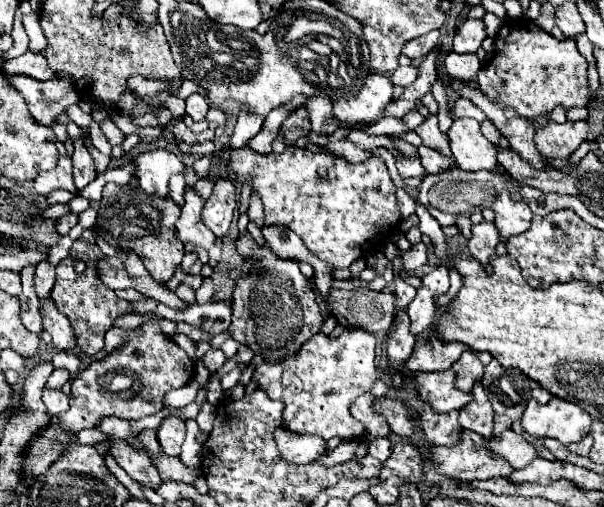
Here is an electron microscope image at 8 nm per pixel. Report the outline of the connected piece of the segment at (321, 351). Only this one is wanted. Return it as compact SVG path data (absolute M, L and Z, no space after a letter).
M355 326L333 340L319 332L311 336L295 356L287 358L289 360L279 364L263 362L253 372L259 388L263 388L271 400L285 404L283 420L287 428L295 434L317 434L325 440L335 436L341 440L361 438L365 428L349 414L349 406L357 396L369 392L375 380L385 376L385 370L375 366L375 336Z

